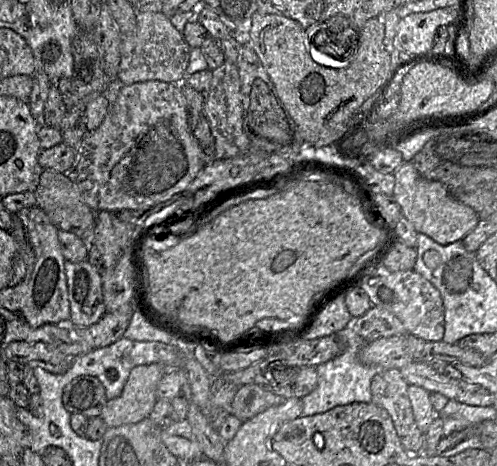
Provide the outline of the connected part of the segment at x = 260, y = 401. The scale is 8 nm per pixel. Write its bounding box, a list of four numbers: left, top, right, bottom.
[231,384,286,422]

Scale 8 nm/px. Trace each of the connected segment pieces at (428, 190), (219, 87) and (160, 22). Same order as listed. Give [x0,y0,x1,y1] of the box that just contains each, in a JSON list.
[[393,161,480,245],[203,61,251,159],[117,12,189,85]]

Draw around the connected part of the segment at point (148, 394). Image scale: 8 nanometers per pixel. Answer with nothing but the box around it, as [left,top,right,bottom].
[100,363,166,427]

